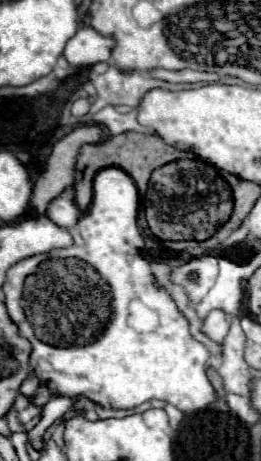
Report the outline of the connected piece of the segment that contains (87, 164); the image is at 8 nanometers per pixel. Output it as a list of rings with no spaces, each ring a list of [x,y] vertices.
[[[122,133],[122,135],[114,135],[110,137],[108,141],[102,141],[102,143],[94,143],[94,145],[84,145],[80,149],[80,155],[78,155],[78,171],[76,171],[76,183],[74,183],[74,193],[76,193],[76,205],[82,213],[88,211],[90,207],[90,197],[92,197],[92,179],[94,175],[106,167],[106,165],[118,165],[118,167],[124,167],[124,171],[140,185],[140,187],[146,187],[146,181],[150,179],[152,171],[170,163],[170,161],[178,161],[186,157],[186,153],[166,145],[158,135],[144,135],[144,133]]]

